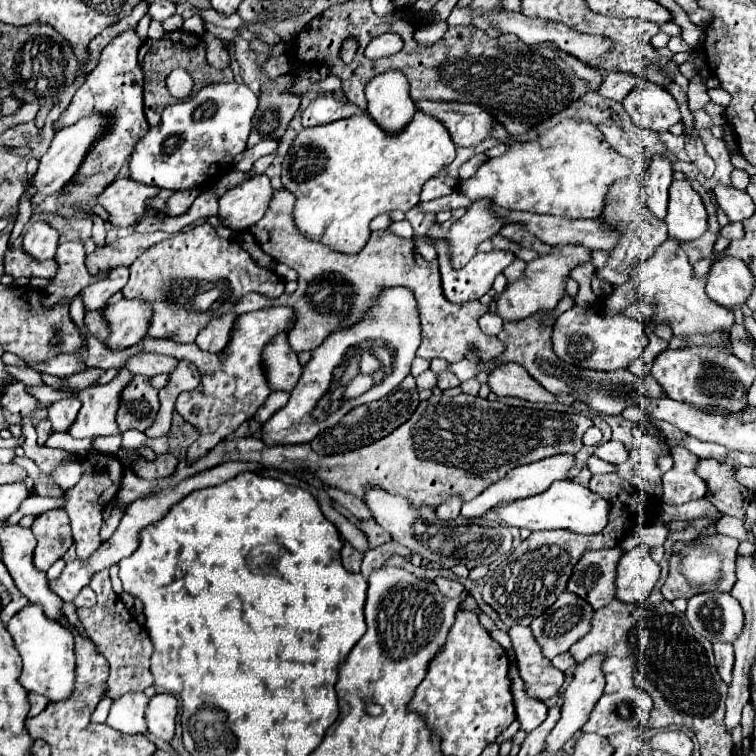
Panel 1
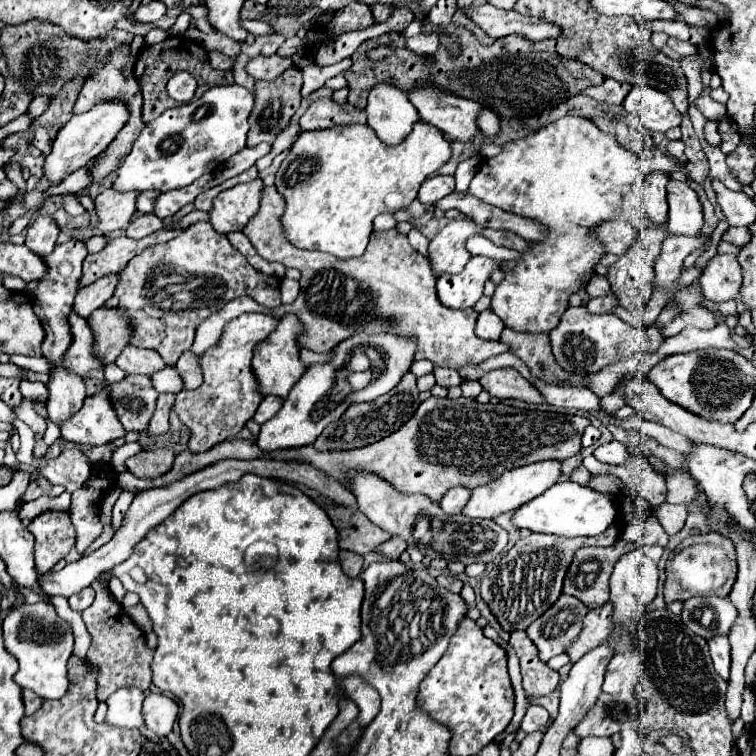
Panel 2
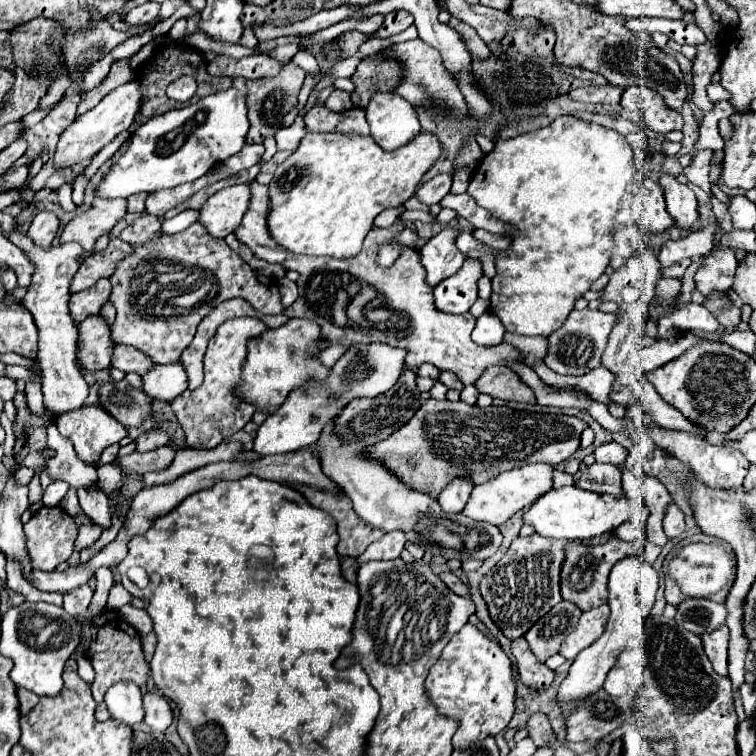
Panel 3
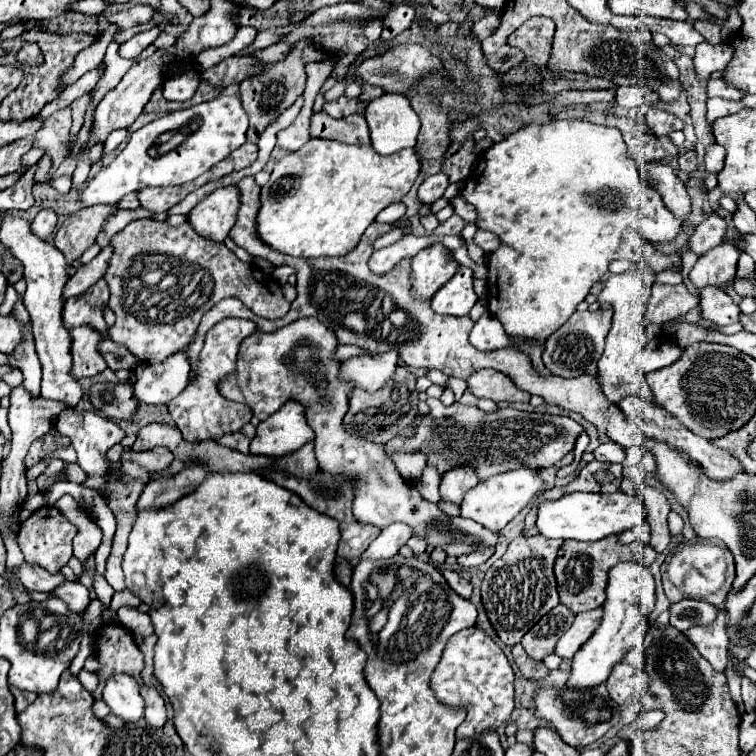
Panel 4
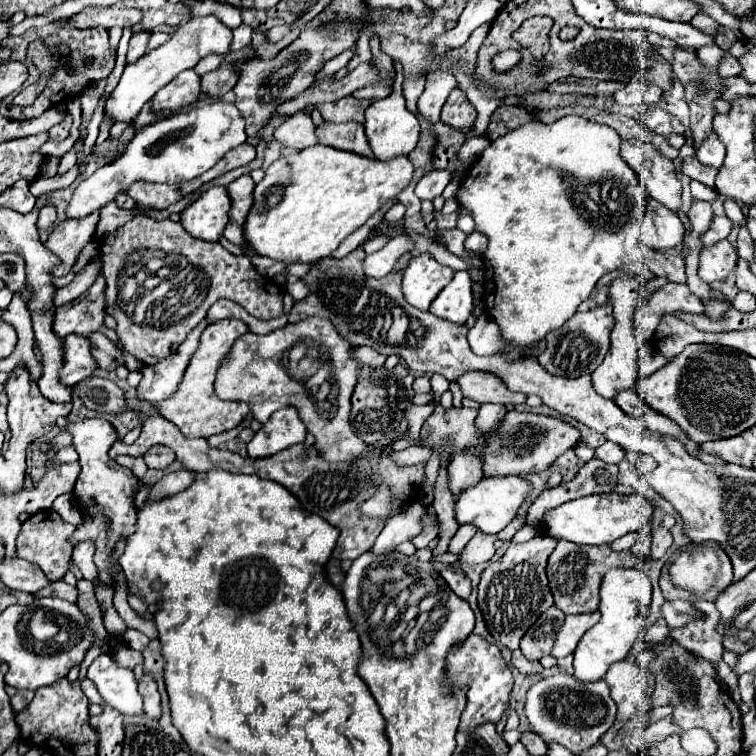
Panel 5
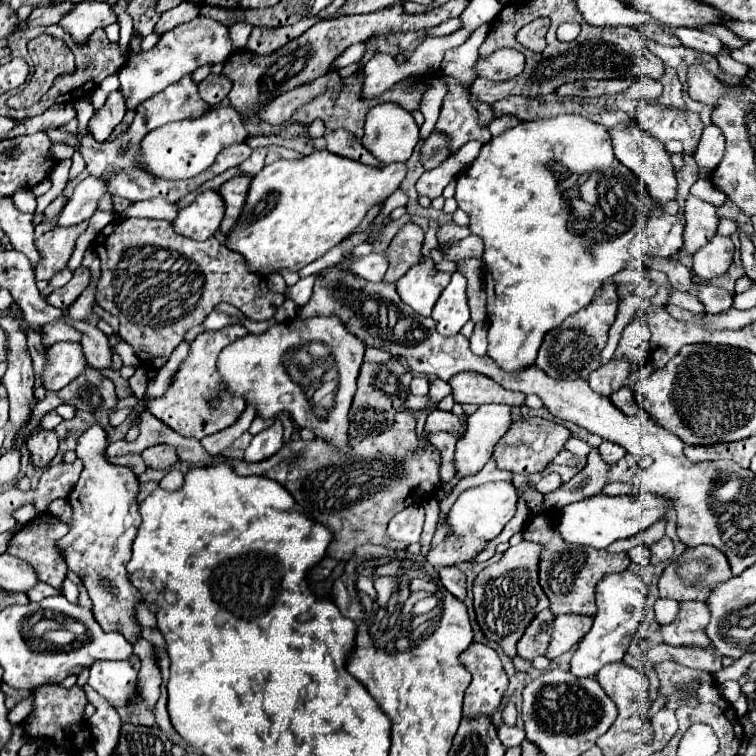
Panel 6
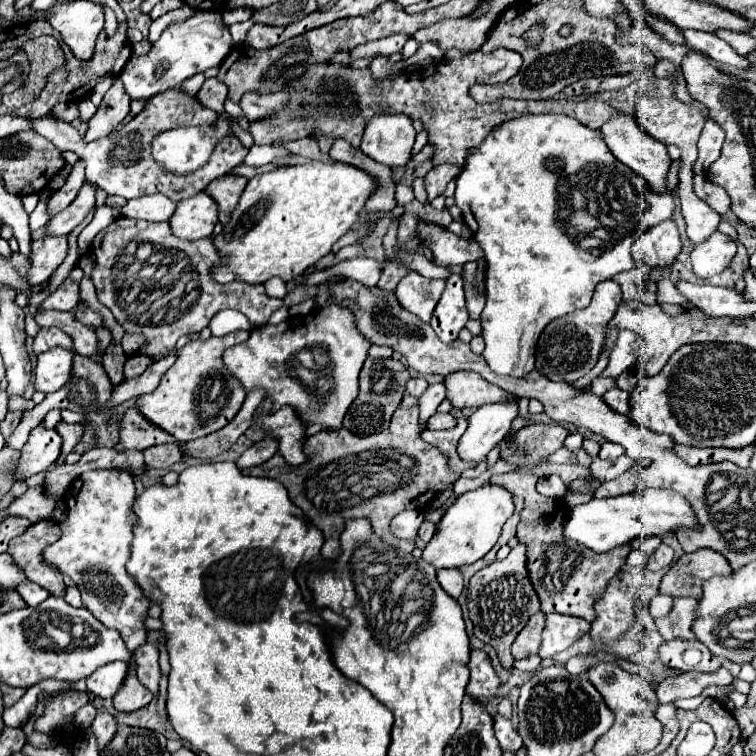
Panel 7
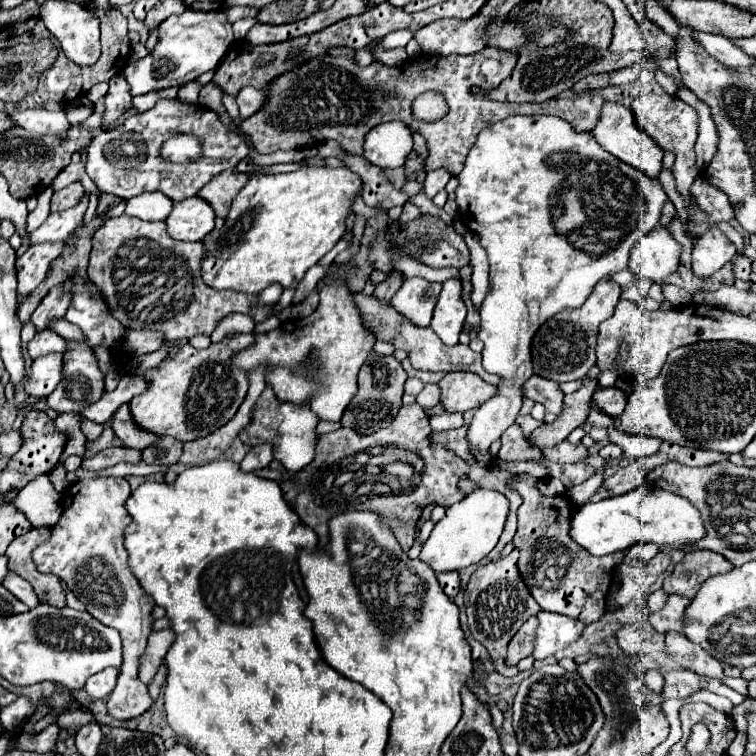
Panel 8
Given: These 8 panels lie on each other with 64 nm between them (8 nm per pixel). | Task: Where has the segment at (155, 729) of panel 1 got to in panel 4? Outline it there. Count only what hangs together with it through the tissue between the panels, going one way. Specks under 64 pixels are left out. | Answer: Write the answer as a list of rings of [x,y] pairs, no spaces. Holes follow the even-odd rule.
[[[142,686],[140,688],[140,694],[146,702],[146,712],[144,712],[144,718],[150,726],[154,728],[162,728],[164,722],[166,722],[166,704],[164,704],[164,698],[158,694],[158,690],[154,686]]]

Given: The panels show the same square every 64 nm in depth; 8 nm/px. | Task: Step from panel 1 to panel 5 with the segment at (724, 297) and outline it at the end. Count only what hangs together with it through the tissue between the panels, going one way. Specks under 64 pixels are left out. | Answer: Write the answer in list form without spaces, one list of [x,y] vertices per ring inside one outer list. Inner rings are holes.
[[[720,240],[720,242],[700,250],[698,276],[706,284],[722,280],[730,274],[730,270],[736,266],[736,262],[738,262],[736,248],[728,240]]]

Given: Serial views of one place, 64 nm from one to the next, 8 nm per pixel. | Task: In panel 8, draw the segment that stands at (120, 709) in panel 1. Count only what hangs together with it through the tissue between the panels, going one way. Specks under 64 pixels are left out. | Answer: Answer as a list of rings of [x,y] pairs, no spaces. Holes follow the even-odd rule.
[[[104,668],[102,672],[96,672],[96,674],[92,674],[86,680],[84,690],[94,700],[106,698],[114,690],[114,686],[116,686],[116,678],[118,678],[118,670],[116,668]]]

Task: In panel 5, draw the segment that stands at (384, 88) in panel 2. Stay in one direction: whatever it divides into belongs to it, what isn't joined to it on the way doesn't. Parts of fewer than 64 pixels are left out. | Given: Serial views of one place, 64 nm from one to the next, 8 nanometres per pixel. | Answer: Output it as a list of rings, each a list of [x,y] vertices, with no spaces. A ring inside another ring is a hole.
[[[394,61],[394,67],[396,70],[396,76],[394,79],[394,90],[390,96],[382,98],[382,100],[376,100],[368,106],[366,110],[366,122],[364,122],[364,132],[366,132],[366,140],[374,152],[374,156],[378,160],[392,160],[396,156],[408,156],[416,144],[418,144],[418,134],[420,134],[420,122],[418,118],[408,112],[406,108],[406,100],[402,96],[402,84],[404,81],[403,66],[399,61]]]

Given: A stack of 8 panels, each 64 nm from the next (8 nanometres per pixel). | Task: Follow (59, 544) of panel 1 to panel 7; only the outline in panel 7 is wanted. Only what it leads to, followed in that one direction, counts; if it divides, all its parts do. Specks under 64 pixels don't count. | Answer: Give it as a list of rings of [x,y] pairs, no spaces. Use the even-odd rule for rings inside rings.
[[[44,520],[30,526],[22,536],[16,536],[8,546],[8,554],[14,558],[14,564],[26,574],[28,580],[46,588],[50,596],[64,596],[66,586],[62,574],[40,562],[40,550],[56,542],[56,538],[60,538],[58,524],[54,520]]]

